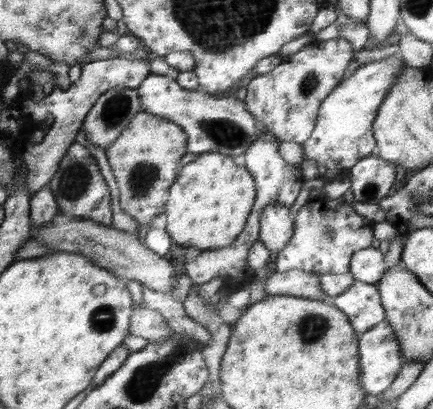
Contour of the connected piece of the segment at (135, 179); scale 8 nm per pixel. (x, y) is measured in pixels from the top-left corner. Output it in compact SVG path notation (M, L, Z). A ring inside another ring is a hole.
M141 111L131 120L105 153L120 195L120 209L136 220L139 233L144 232L165 207L166 193L176 179L178 161L186 155L187 132L168 118Z

